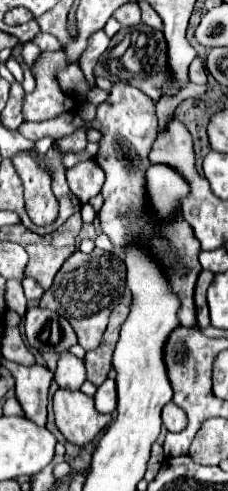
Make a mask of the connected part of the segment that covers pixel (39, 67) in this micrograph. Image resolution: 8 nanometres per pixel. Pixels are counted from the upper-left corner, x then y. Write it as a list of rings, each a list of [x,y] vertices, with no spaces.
[[[64,49],[44,51],[36,59],[32,71],[36,87],[32,93],[24,93],[22,115],[24,121],[46,121],[70,111],[74,105],[80,105],[74,97],[66,95],[58,83],[58,71],[70,67]]]

